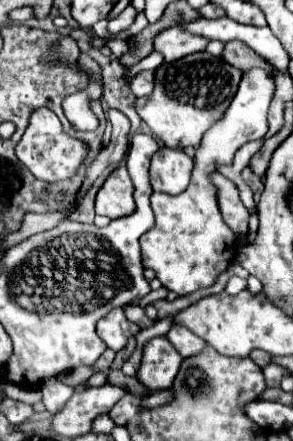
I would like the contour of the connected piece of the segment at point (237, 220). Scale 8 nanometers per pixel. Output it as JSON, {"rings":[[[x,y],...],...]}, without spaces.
{"rings":[[[219,172],[213,174],[213,182],[219,190],[217,200],[219,200],[219,210],[223,214],[225,224],[233,230],[233,234],[243,236],[247,234],[247,222],[249,222],[249,212],[239,200],[239,192],[231,180],[221,176]]]}

